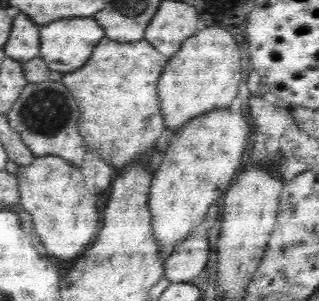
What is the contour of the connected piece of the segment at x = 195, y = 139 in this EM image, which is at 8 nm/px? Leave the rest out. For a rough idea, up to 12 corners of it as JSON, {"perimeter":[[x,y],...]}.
{"perimeter":[[229,108],[174,132],[149,189],[176,247],[238,176],[250,126]]}

